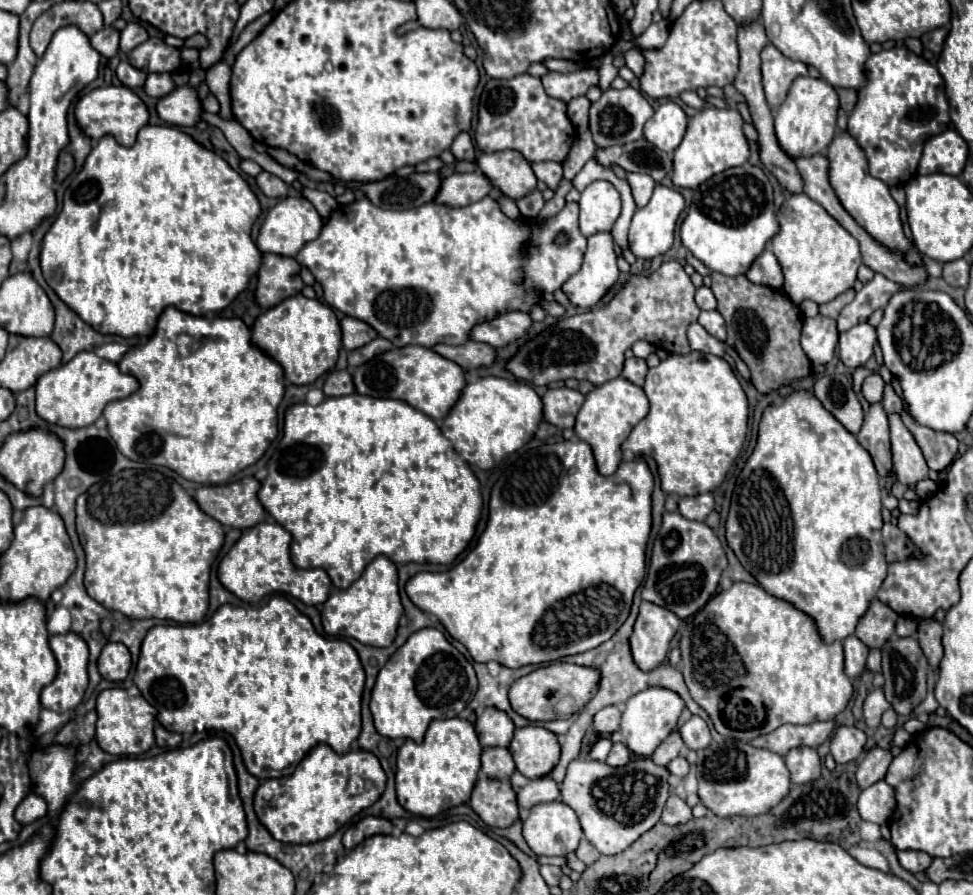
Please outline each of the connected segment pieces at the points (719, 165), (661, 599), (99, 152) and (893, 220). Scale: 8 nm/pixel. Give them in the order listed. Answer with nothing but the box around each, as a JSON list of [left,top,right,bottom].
[[671,107,749,189],[641,513,727,619],[41,125,261,337],[827,131,921,265]]

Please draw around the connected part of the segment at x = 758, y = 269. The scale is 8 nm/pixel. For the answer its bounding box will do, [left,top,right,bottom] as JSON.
[745,251,783,289]

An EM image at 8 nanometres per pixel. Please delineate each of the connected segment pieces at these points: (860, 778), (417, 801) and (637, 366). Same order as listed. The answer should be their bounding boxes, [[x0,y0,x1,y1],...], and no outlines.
[[855,747,891,789],[395,717,481,817],[623,359,647,385]]

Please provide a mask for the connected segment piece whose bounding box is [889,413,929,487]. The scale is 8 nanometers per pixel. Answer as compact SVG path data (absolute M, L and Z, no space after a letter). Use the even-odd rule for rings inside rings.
M899 413L889 415L891 425L891 449L893 449L893 467L897 481L913 487L917 481L925 479L929 473L927 461L921 447L917 445L913 433L905 427Z

